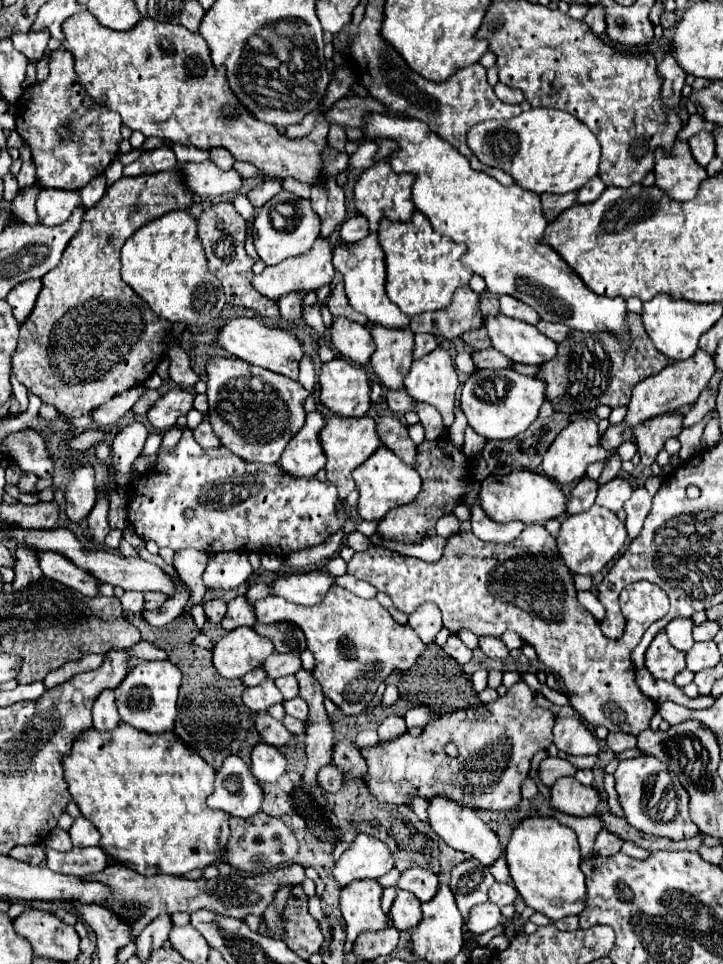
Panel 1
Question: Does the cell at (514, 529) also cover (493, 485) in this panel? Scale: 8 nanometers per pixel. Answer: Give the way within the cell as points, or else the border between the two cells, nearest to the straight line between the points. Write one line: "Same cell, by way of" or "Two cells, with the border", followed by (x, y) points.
Two cells, with the border (498, 524), (508, 524)

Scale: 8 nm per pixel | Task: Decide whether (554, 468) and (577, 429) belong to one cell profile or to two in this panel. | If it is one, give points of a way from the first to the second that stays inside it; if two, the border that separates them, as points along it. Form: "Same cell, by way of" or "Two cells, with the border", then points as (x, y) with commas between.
Same cell, by way of (569, 461)

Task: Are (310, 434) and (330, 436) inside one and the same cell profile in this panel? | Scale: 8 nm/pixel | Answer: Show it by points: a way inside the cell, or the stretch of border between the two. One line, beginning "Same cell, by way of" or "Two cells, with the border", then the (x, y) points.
Two cells, with the border (325, 468), (327, 458), (323, 444), (320, 442), (320, 432), (326, 425), (326, 420)

